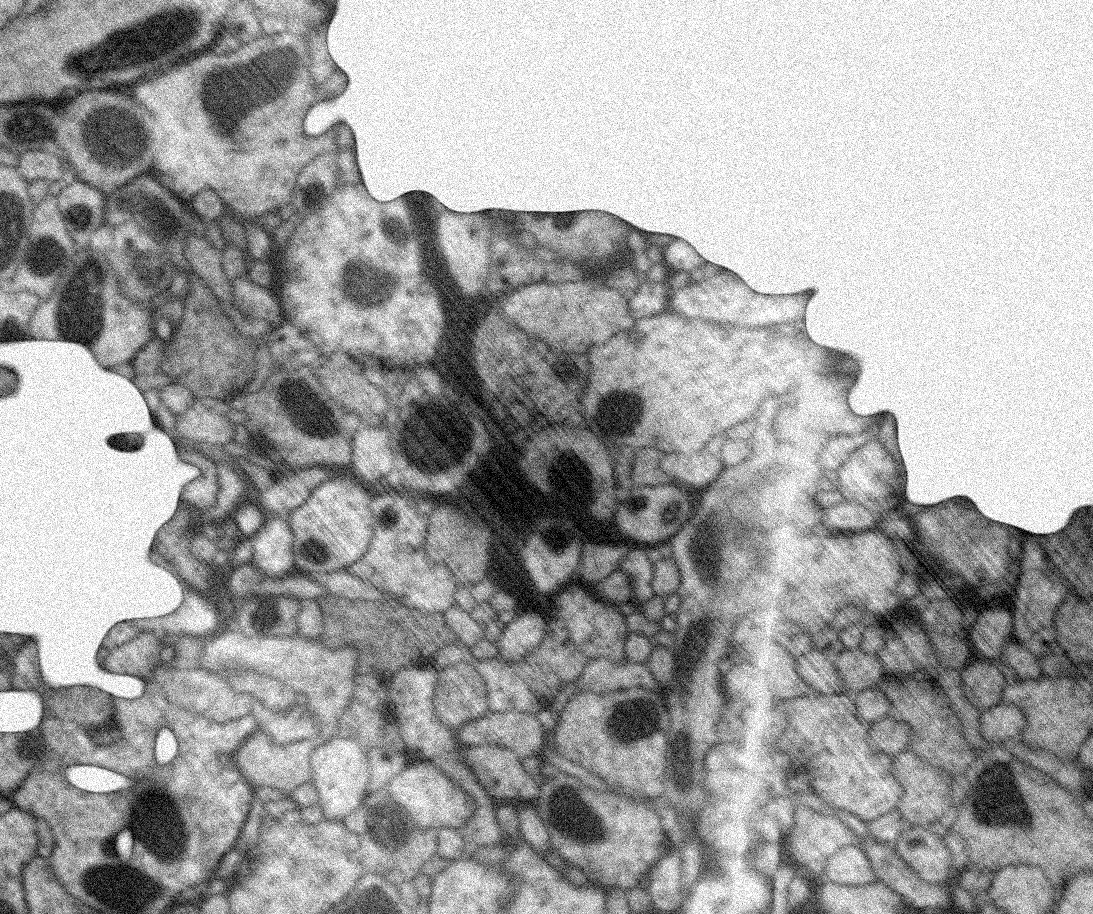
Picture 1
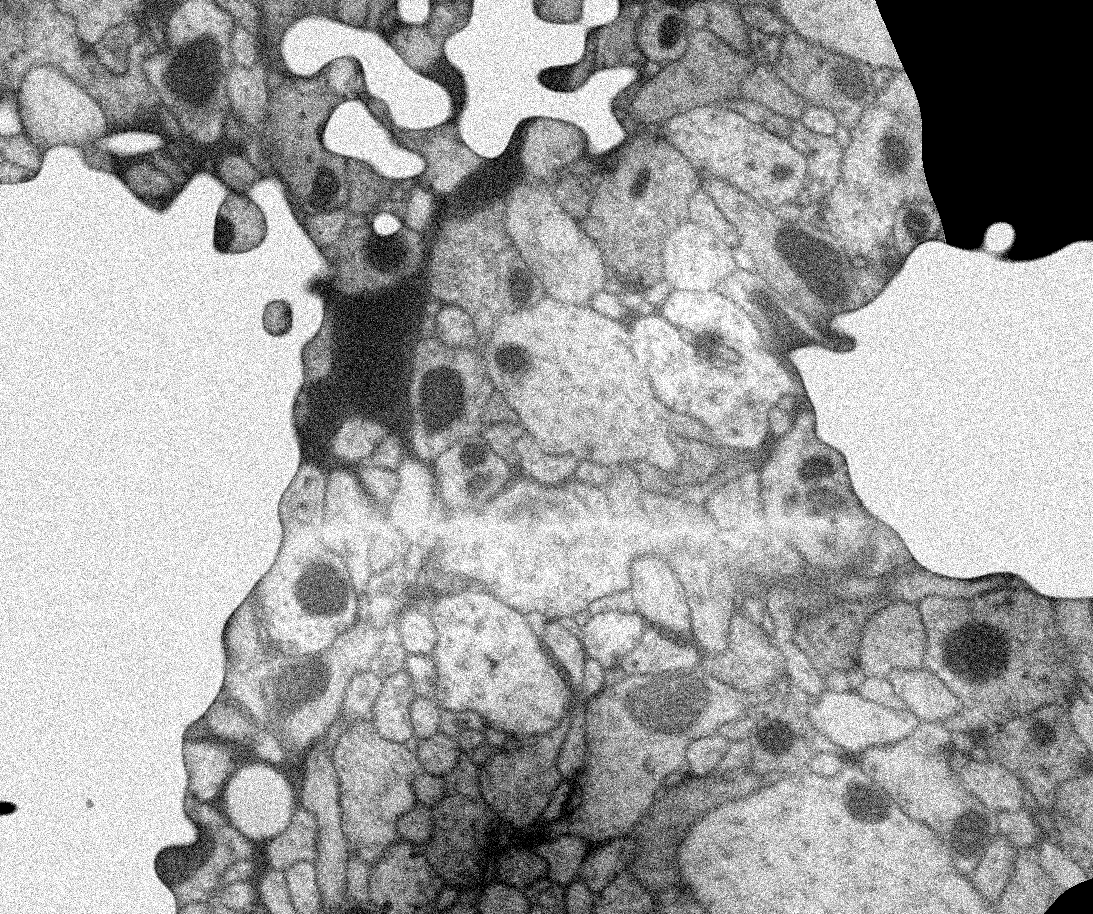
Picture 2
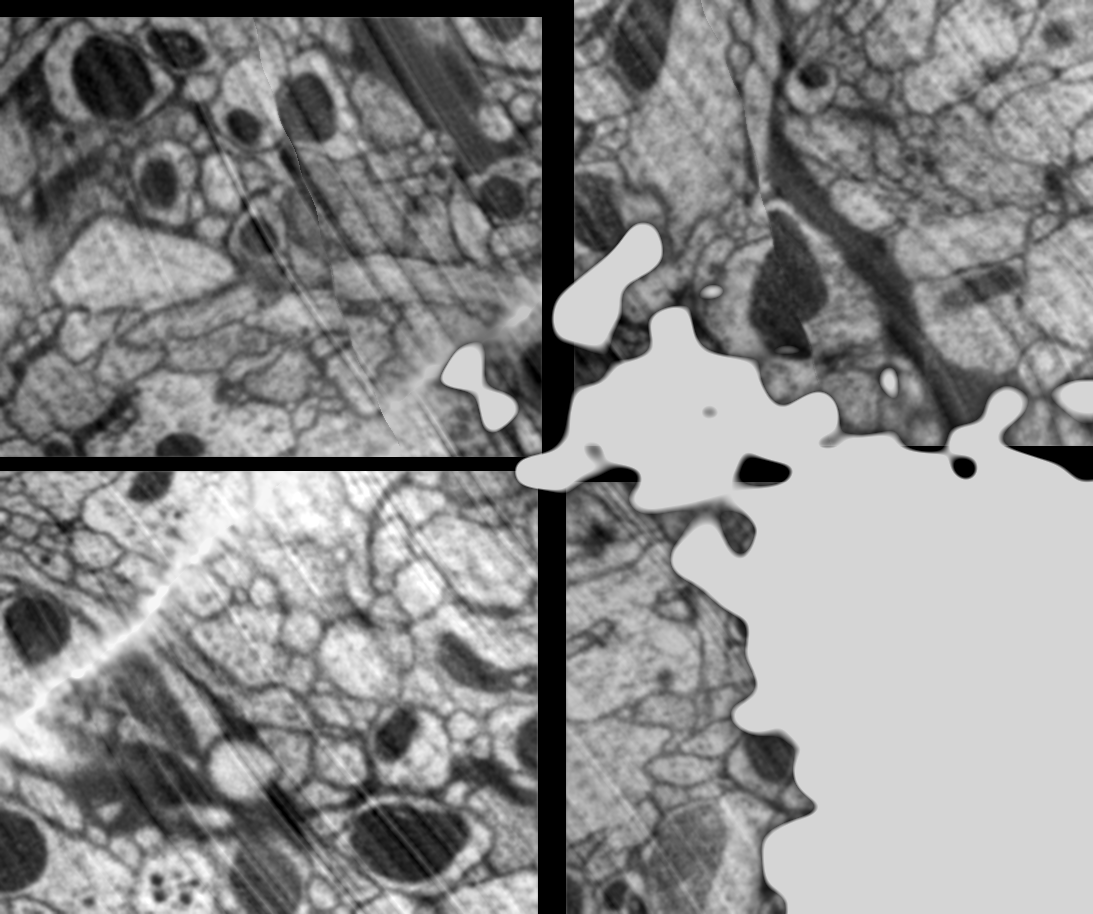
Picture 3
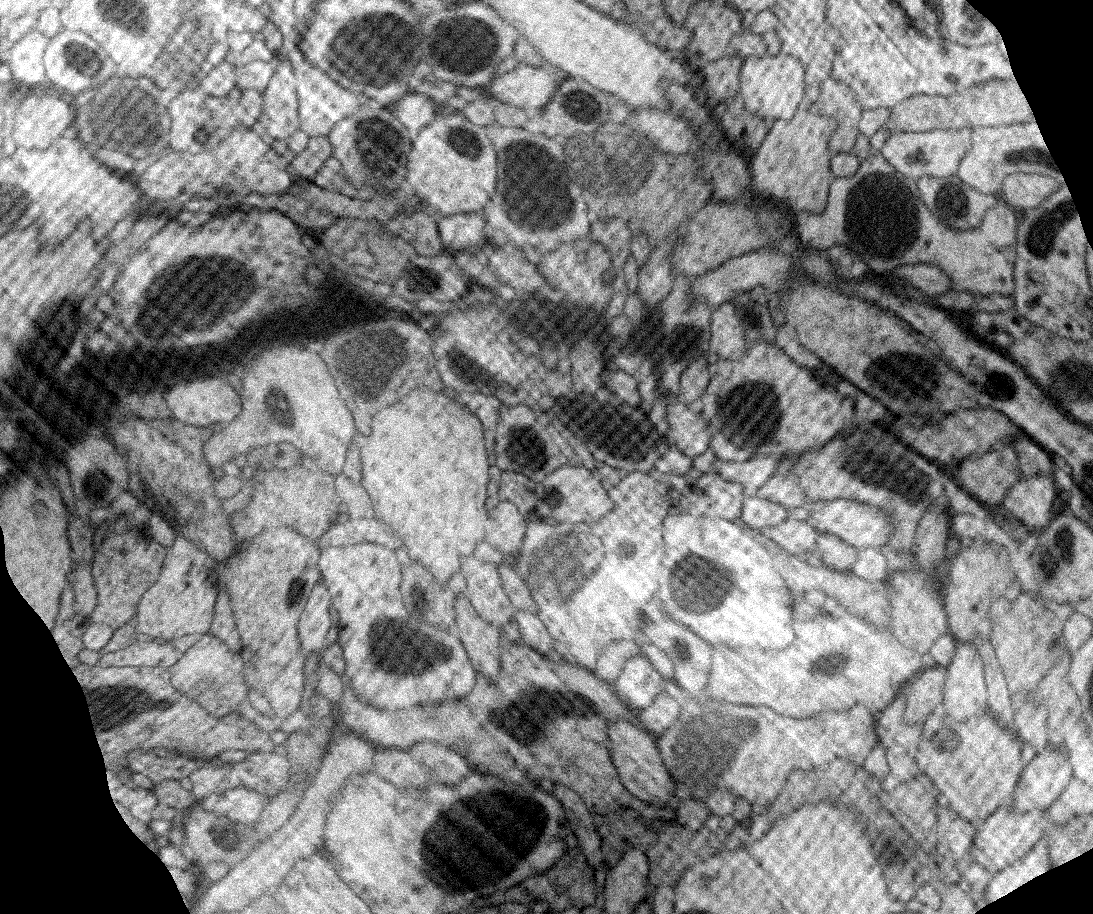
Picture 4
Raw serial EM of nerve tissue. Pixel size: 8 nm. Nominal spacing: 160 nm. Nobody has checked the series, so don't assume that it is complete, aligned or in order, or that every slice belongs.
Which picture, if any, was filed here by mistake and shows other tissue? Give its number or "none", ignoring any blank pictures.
none

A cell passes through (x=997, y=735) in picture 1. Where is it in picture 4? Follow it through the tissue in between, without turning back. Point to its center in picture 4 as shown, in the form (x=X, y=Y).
(x=965, y=695)

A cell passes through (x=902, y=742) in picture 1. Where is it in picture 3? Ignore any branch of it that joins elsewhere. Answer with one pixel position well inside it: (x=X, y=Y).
(x=301, y=631)

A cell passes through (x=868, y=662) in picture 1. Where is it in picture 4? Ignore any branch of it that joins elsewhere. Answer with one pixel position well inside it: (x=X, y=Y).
(x=839, y=556)

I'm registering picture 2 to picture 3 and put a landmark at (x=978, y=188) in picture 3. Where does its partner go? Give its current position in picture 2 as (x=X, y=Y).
(x=602, y=218)

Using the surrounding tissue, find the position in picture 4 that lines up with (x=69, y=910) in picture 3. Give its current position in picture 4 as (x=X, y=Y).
(x=968, y=232)

